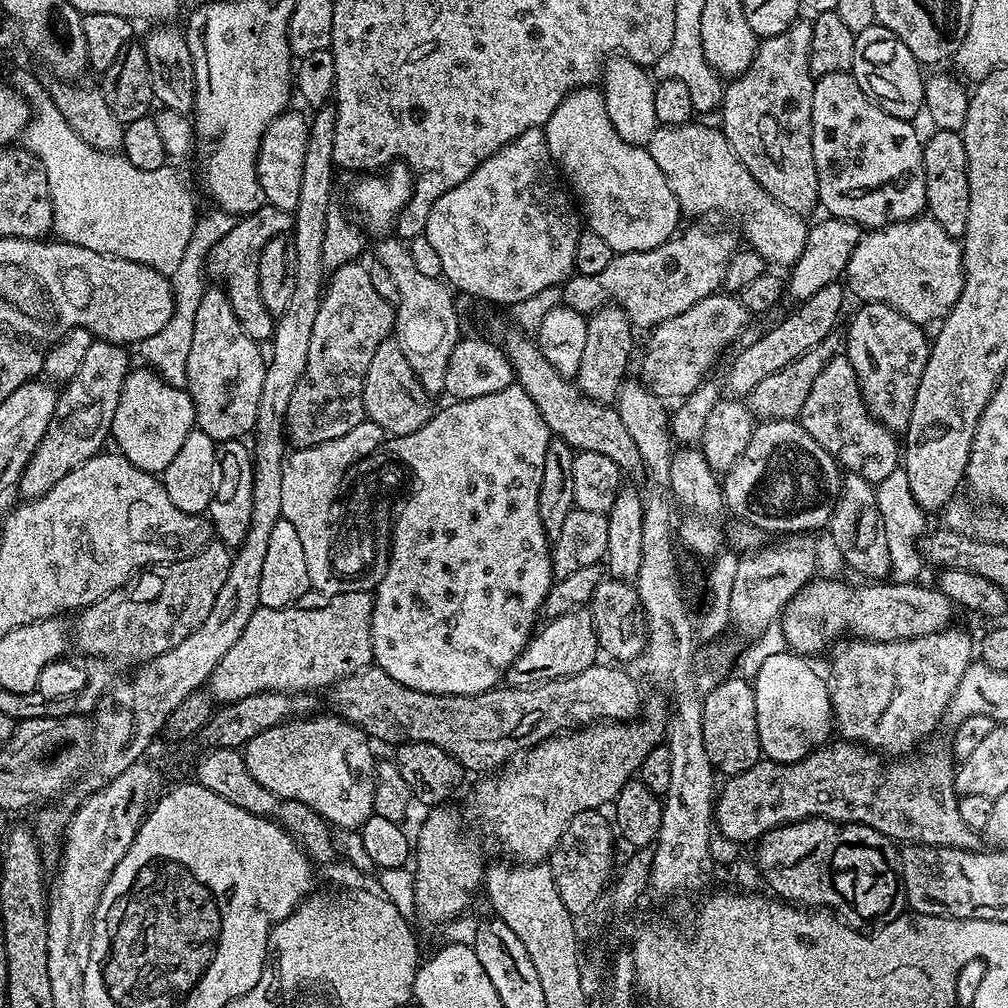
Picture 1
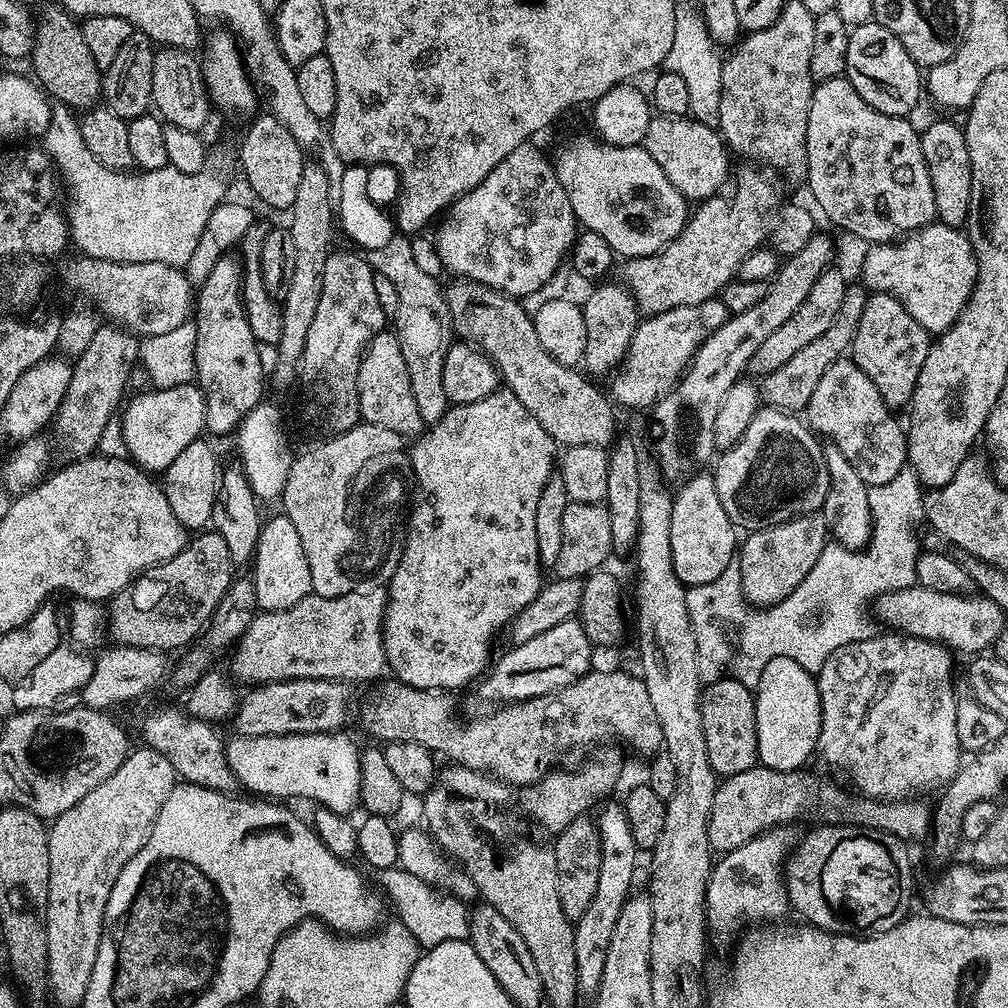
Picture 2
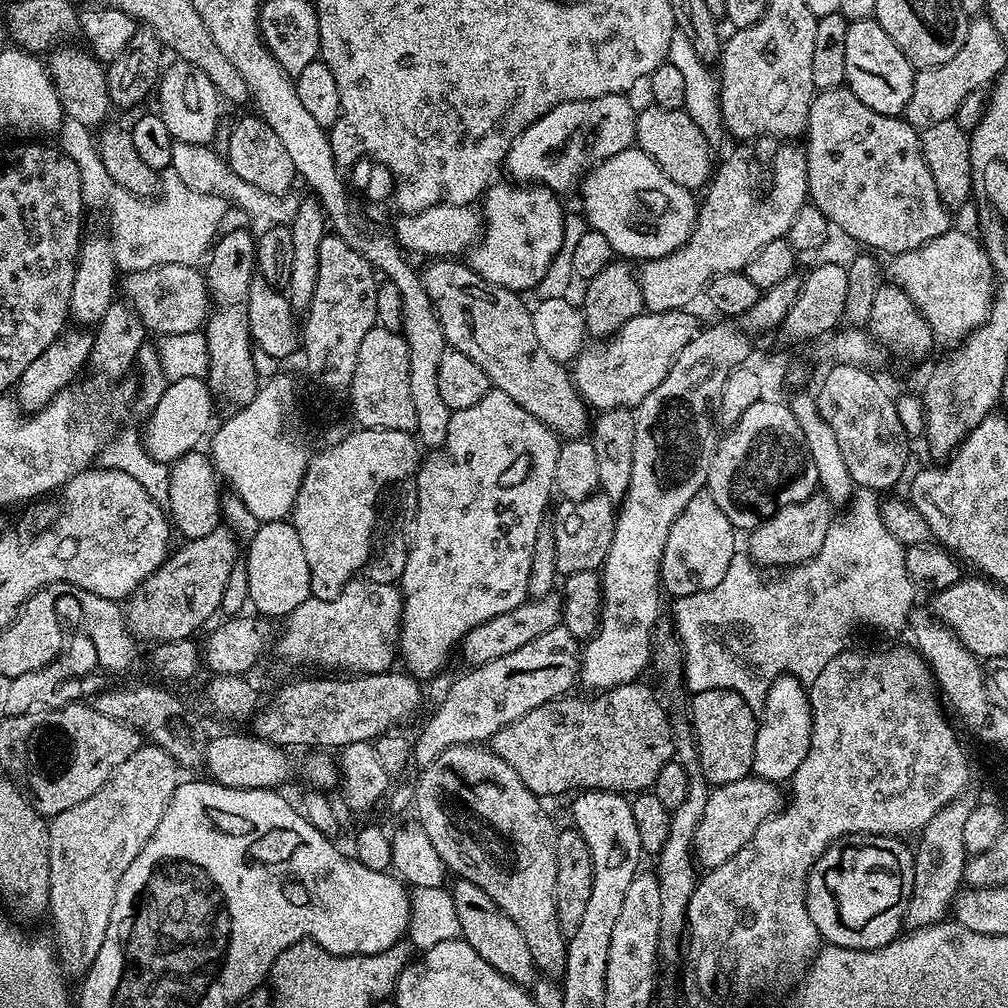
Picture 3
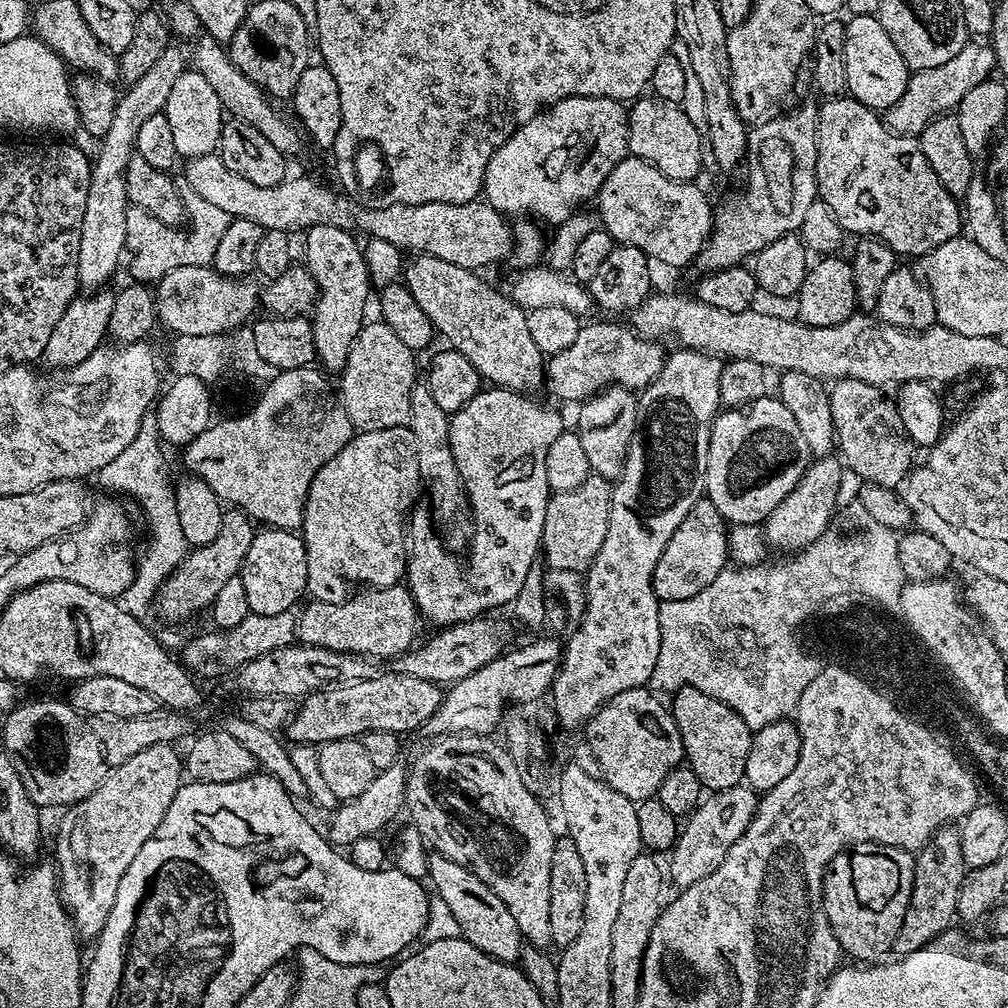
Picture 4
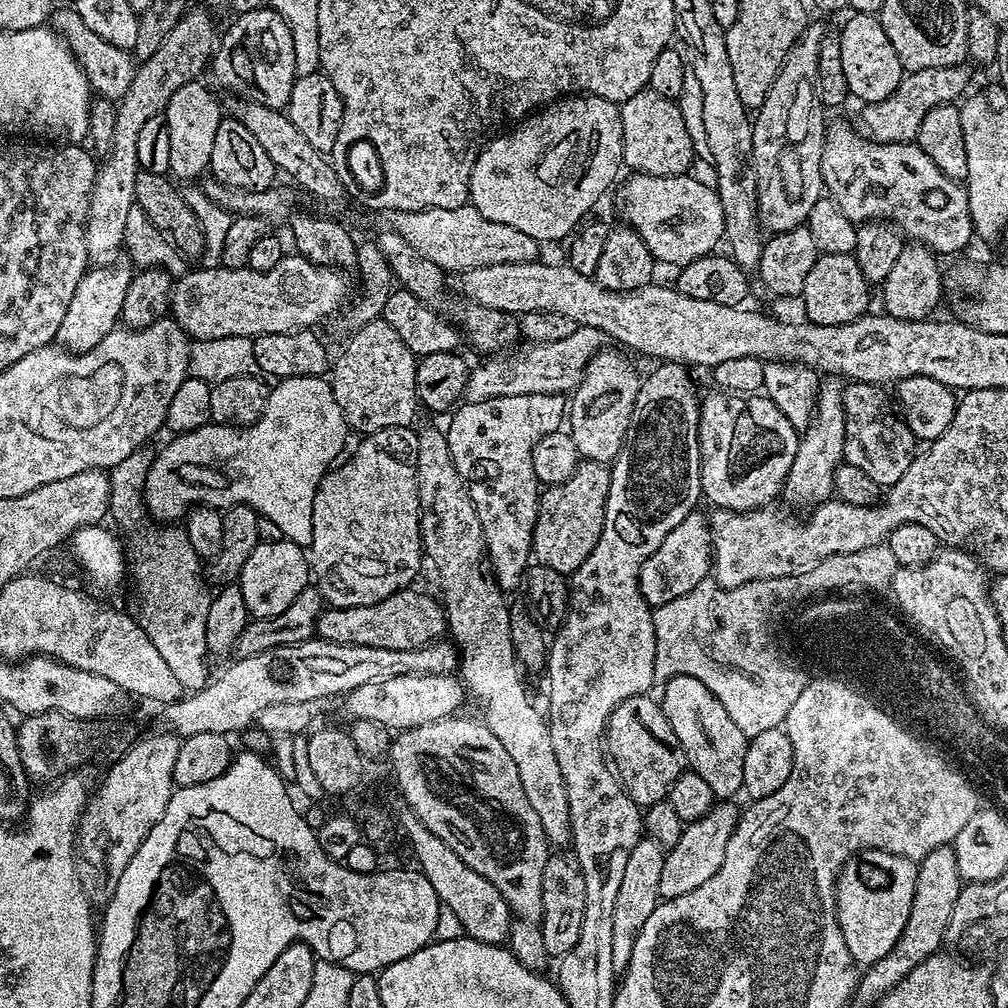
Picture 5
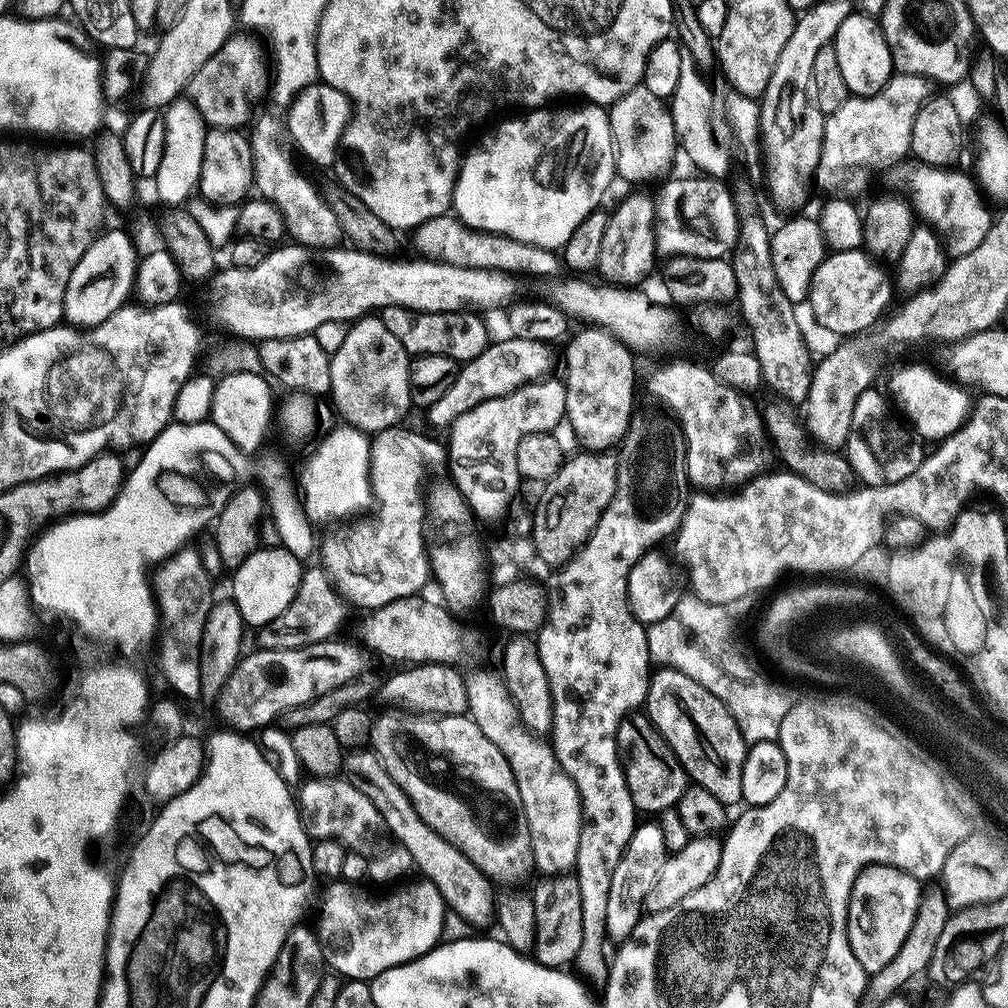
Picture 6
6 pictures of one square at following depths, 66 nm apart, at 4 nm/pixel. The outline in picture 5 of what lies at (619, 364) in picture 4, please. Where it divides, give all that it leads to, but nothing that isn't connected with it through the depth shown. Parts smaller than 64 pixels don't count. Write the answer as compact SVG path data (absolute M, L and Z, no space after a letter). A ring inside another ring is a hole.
M576 326L570 334L566 334L566 338L558 338L558 342L524 342L521 343L521 348L516 348L513 352L501 351L499 354L489 355L481 359L484 361L477 368L475 365L469 371L463 399L467 402L484 402L491 396L571 393L580 385L586 366L605 347L604 343L604 333Z

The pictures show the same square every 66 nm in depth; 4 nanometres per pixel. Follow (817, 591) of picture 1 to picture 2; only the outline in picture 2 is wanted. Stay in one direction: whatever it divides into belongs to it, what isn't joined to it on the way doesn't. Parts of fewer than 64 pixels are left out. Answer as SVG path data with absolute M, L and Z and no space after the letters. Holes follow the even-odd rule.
M919 586L882 594L874 602L874 616L877 621L885 620L892 627L889 629L899 630L918 640L935 640L956 654L987 653L1006 631L1006 613L989 596L946 594L942 590L926 590Z

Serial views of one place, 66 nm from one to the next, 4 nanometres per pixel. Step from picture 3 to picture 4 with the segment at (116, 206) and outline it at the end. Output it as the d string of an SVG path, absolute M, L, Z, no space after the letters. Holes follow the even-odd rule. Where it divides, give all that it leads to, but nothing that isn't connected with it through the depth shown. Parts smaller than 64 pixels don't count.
M193 195L190 200L190 222L192 229L188 233L179 227L169 226L158 222L153 216L147 216L145 212L137 211L136 224L140 227L140 248L148 260L157 260L160 263L161 273L174 270L178 266L208 266L214 258L214 250L218 248L218 242L222 240L222 234L228 229L230 217L225 210L203 201L202 198Z

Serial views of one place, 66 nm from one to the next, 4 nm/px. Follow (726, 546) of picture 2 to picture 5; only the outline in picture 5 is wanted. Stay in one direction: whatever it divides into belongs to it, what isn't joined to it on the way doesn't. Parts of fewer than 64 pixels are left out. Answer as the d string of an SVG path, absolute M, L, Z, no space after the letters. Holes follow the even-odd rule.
M694 510L666 538L662 538L662 546L646 558L640 571L640 593L649 606L659 606L666 602L674 602L674 598L682 598L682 594L690 594L690 590L701 587L704 579L709 579L712 565L712 531L707 515Z

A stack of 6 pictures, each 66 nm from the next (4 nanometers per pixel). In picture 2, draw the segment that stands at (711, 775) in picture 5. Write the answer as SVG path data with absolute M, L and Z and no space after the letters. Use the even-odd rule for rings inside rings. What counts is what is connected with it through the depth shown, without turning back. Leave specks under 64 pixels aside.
M714 680L703 685L700 694L702 734L706 734L706 754L717 777L742 774L742 770L757 767L758 730L755 728L755 702L753 689L742 686L737 680Z

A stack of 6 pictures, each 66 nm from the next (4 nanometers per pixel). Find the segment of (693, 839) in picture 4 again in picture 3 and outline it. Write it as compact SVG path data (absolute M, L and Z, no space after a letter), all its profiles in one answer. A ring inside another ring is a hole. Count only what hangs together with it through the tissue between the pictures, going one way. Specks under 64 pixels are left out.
M753 774L738 778L738 782L715 785L709 791L706 810L702 810L702 820L698 822L698 830L694 834L692 850L695 863L701 869L711 870L734 858L734 854L738 854L738 850L742 850L742 846L754 838L754 830L780 811L780 790L779 783L763 780Z

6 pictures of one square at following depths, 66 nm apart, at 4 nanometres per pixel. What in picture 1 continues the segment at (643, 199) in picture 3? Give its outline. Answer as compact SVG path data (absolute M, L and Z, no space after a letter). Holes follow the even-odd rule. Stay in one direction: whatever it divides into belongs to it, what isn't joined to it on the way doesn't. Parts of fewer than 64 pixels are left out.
M585 86L583 88L575 88L574 91L561 102L558 106L558 110L554 110L554 114L550 114L550 118L542 127L544 129L546 142L550 146L550 154L553 160L556 161L557 169L566 177L566 184L570 189L571 195L578 198L578 208L582 213L583 219L586 221L587 227L594 234L599 234L600 237L610 245L613 253L654 250L655 247L662 246L663 243L677 235L678 229L681 227L680 220L682 221L682 213L678 206L678 198L674 194L674 190L670 190L670 186L666 182L662 170L658 170L658 162L654 162L654 158L650 158L647 147L639 144L630 144L628 141L618 136L614 130L614 126L610 122L610 114L606 114L604 93L599 87Z

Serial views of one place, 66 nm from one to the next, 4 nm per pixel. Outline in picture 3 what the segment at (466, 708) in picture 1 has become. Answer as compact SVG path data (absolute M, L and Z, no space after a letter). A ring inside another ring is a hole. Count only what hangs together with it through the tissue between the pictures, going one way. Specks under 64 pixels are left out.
M633 682L623 684L617 688L610 688L601 691L599 694L592 694L589 700L583 700L580 696L565 695L559 700L551 700L518 718L514 723L507 724L500 728L491 736L490 747L502 762L506 762L522 778L522 782L536 796L547 798L547 796L556 796L559 792L564 792L567 788L576 788L575 790L603 790L605 792L618 792L621 794L639 794L645 790L651 789L653 782L658 778L658 770L662 770L664 764L673 759L676 750L676 741L674 739L673 721L668 721L668 716L664 713L664 708L660 705L660 700L644 685L644 682Z

